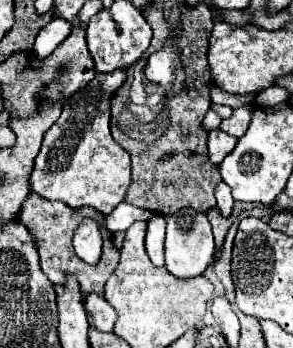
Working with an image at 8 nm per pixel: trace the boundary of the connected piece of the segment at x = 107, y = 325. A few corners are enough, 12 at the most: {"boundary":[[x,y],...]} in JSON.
{"boundary":[[91,293],[85,311],[102,332],[112,332],[115,311]]}

